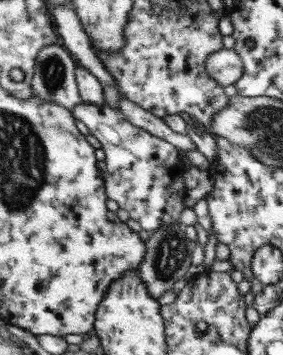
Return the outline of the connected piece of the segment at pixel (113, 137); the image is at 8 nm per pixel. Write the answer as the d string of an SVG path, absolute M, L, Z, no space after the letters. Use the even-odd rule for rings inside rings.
M83 101L73 109L73 115L89 129L105 151L104 178L108 197L125 209L147 233L179 223L188 191L185 185L187 165L179 156L179 148L137 127L122 111L109 105L93 105Z

